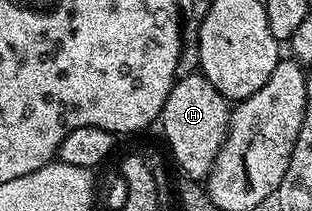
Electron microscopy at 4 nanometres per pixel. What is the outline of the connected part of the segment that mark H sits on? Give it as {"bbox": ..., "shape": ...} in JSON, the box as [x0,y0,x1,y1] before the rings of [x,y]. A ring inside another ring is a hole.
{"bbox":[160,74,231,182],"shape":[[[195,74],[183,80],[175,79],[162,107],[160,125],[162,136],[185,179],[202,182],[210,175],[230,125],[231,111],[231,101],[223,98],[220,90],[216,90],[216,86],[212,86],[206,76]]]}

